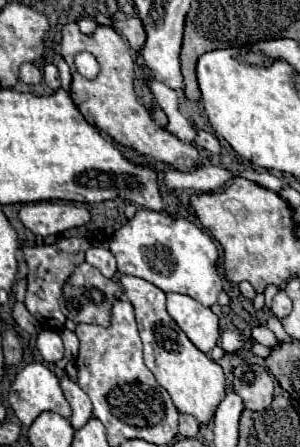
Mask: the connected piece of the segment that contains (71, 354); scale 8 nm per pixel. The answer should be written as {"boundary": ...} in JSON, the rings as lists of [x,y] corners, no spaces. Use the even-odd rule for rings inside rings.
{"boundary":[[[66,328],[60,332],[60,336],[62,336],[62,340],[64,340],[64,348],[66,348],[66,358],[64,358],[62,362],[58,362],[58,364],[62,366],[64,362],[76,358],[76,354],[78,354],[78,338],[76,338],[74,332],[70,332],[70,330],[66,330]]]}

